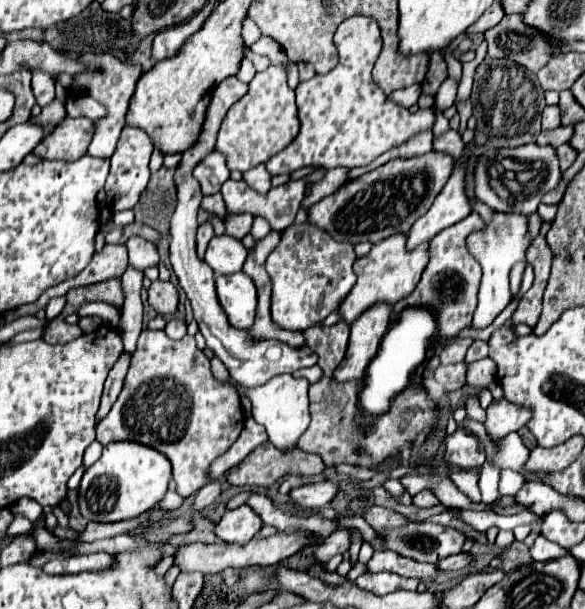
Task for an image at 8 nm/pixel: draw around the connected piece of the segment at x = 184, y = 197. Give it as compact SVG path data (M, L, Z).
M235 76L223 80L219 86L215 86L213 94L211 94L211 104L207 110L207 118L201 130L199 140L193 144L193 148L189 148L187 152L183 152L183 160L177 166L175 172L175 182L177 182L177 208L175 214L171 218L171 248L169 248L169 260L171 260L171 268L179 280L179 286L185 290L191 308L193 308L193 316L199 324L201 334L207 340L207 346L215 352L215 356L225 364L225 368L229 370L233 382L245 386L245 388L255 388L255 386L263 386L267 380L271 380L273 376L279 374L293 374L295 370L301 368L309 368L317 364L317 354L311 352L307 346L305 348L291 348L287 344L275 342L275 340L265 340L265 342L251 342L247 330L235 330L231 328L231 324L227 322L227 316L223 312L223 308L217 302L217 294L215 294L215 280L213 280L213 270L209 268L207 262L197 258L195 252L195 232L197 232L197 210L199 210L199 202L203 198L201 188L197 184L197 180L191 176L195 164L207 156L213 148L215 148L215 136L219 132L219 124L225 120L227 110L241 100L247 94L247 84L243 84L241 80L237 80Z

